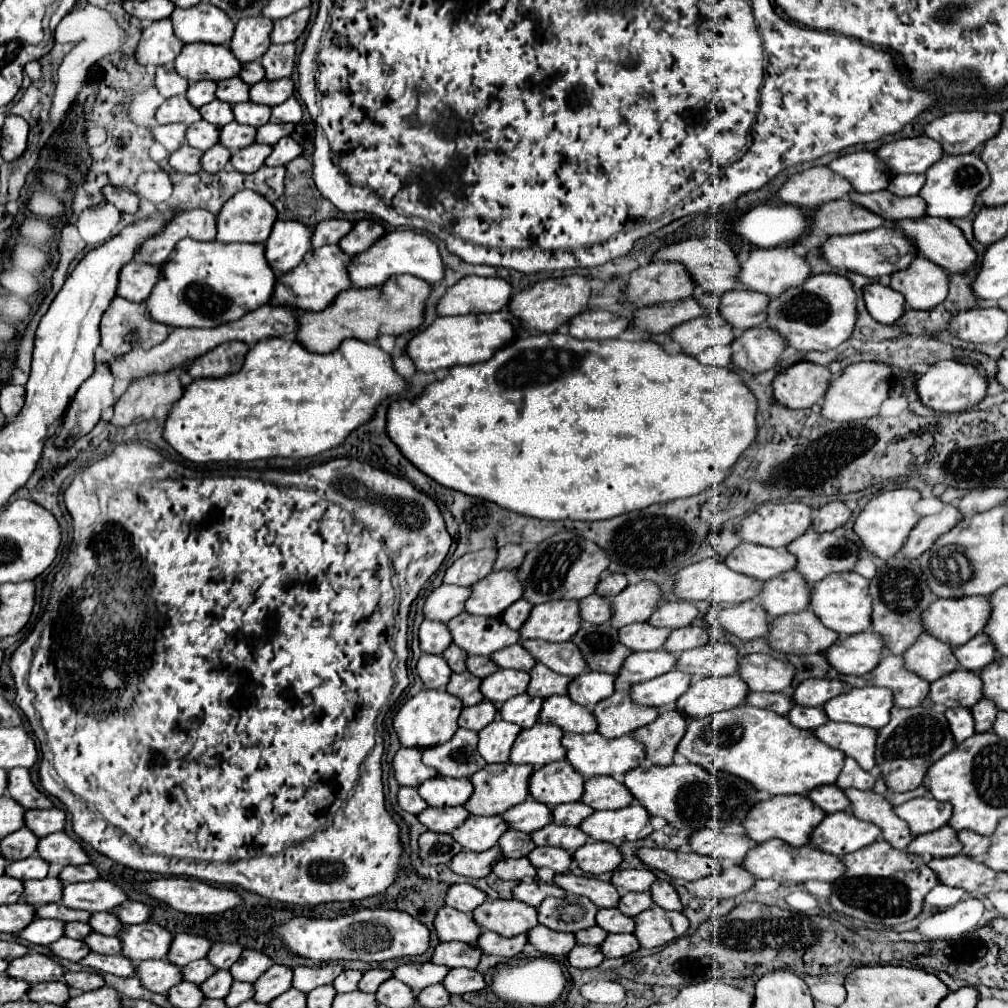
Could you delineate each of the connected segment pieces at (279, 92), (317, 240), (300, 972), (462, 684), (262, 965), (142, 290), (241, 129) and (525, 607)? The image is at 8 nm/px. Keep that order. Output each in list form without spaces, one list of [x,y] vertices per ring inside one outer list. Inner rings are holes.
[[[263,79],[251,87],[251,101],[275,107],[293,95],[293,81],[291,79],[277,79],[269,81]]]
[[[329,219],[329,221],[321,221],[313,227],[313,249],[321,247],[321,245],[331,245],[331,243],[339,243],[339,239],[343,235],[349,233],[349,229],[353,227],[353,223],[343,221],[343,219]]]
[[[327,963],[327,965],[319,965],[319,967],[307,967],[307,965],[295,967],[293,969],[293,987],[309,993],[319,985],[333,983],[341,971],[343,971],[343,965],[339,965],[339,963]]]
[[[465,671],[465,673],[453,673],[445,691],[459,697],[463,701],[463,705],[469,707],[469,705],[477,705],[485,699],[481,695],[479,687],[481,687],[481,679],[473,677],[469,671]]]
[[[245,949],[241,959],[229,969],[235,981],[257,981],[265,969],[269,969],[273,965],[273,959],[269,955],[265,955],[263,951],[255,951],[255,949]]]
[[[129,261],[119,271],[117,295],[123,297],[123,299],[129,299],[129,301],[143,303],[149,297],[149,293],[153,289],[153,283],[157,283],[159,273],[161,273],[161,269],[155,267],[155,265]]]
[[[231,121],[227,123],[223,129],[221,129],[221,137],[219,137],[219,143],[223,147],[227,147],[231,153],[239,151],[239,149],[245,149],[249,147],[251,143],[255,143],[255,127],[249,127],[249,125],[239,125],[237,121]]]
[[[519,599],[517,603],[513,603],[511,607],[505,609],[503,619],[505,619],[505,623],[507,623],[511,629],[517,629],[517,631],[519,631],[521,623],[525,623],[525,619],[529,617],[529,611],[531,611],[531,609],[533,609],[533,605],[531,605],[529,601]]]

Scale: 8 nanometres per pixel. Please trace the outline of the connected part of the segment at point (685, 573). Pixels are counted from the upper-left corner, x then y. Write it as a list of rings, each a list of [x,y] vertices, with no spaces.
[[[703,559],[677,573],[675,593],[677,593],[677,597],[681,597],[685,601],[705,599],[705,601],[719,603],[719,605],[737,605],[745,599],[757,597],[761,593],[761,583],[763,581],[759,581],[759,579],[749,579],[749,575],[741,575],[741,573],[725,567],[725,563],[719,563],[715,559]]]

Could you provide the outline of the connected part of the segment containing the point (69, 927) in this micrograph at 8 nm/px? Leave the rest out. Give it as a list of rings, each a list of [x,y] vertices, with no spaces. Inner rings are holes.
[[[67,923],[65,925],[65,935],[71,939],[85,939],[85,935],[91,933],[89,923]]]

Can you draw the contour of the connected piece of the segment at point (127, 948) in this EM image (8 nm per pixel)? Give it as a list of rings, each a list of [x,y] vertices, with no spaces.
[[[141,923],[141,925],[125,925],[119,933],[123,941],[121,953],[131,961],[145,959],[167,959],[173,935],[157,925],[157,923]]]

